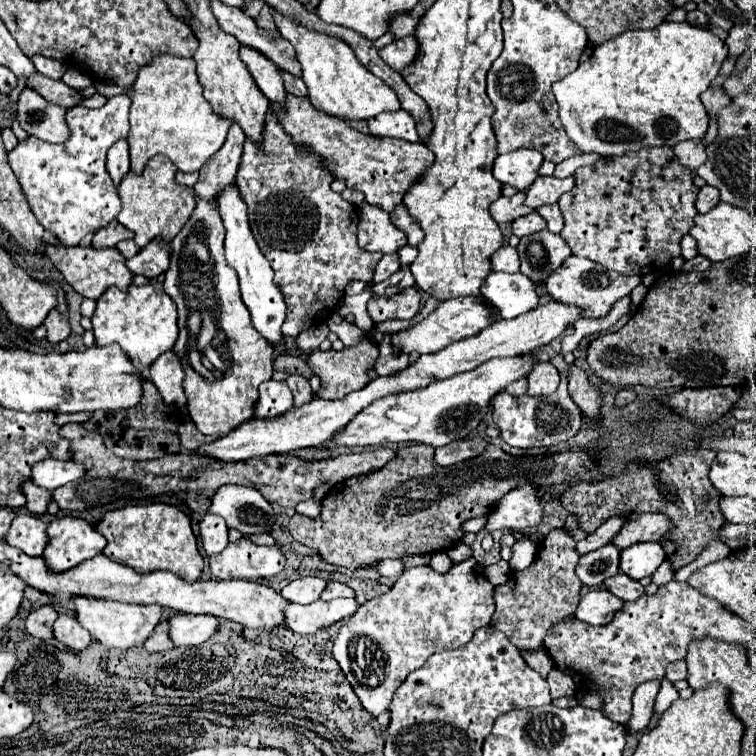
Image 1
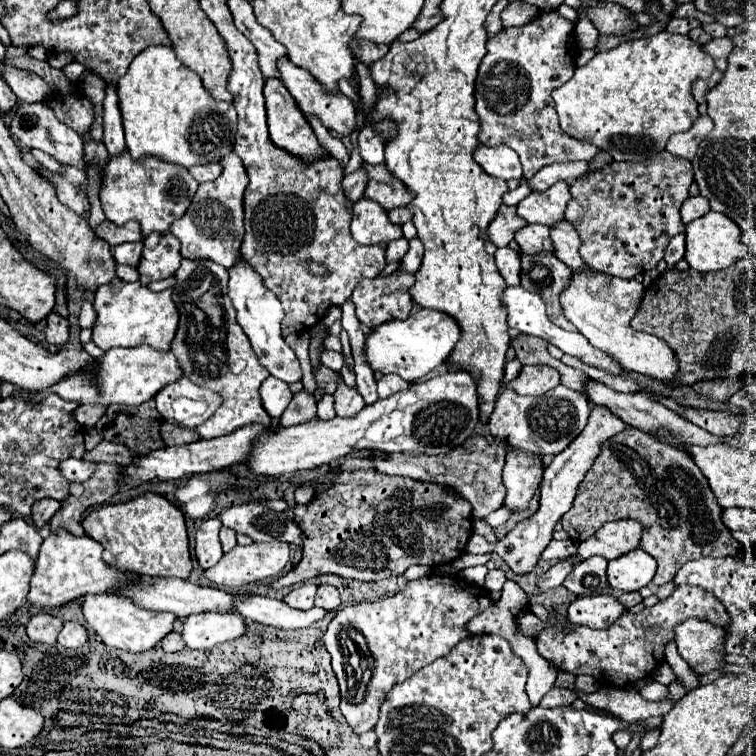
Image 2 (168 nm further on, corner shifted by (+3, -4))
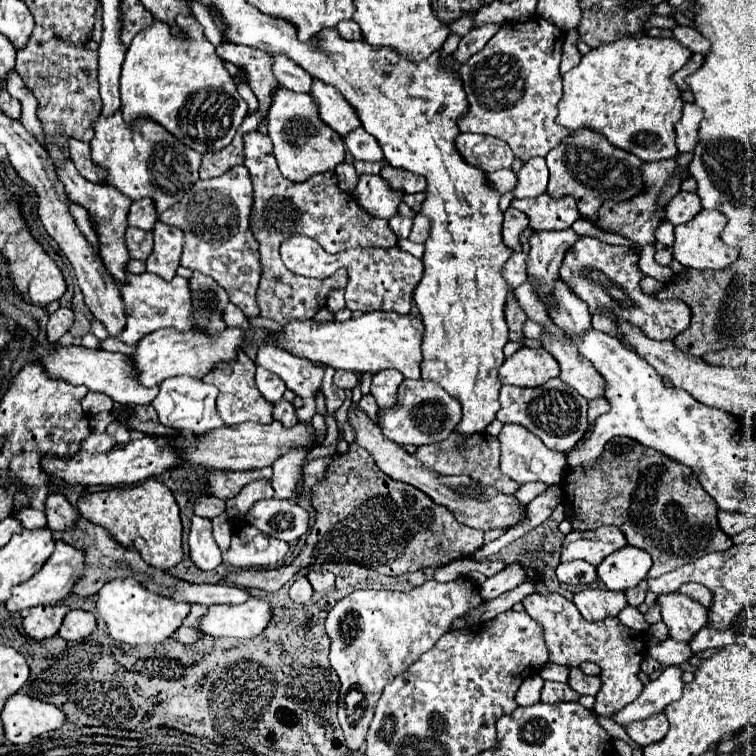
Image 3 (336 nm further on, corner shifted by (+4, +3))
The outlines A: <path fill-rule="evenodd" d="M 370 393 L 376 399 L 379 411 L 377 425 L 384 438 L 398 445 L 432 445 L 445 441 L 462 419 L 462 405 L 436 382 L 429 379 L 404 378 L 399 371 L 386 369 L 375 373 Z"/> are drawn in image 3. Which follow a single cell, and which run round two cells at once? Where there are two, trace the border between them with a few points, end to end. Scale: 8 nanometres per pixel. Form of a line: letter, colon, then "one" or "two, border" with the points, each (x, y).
A: two, border (404, 378), (397, 386), (395, 401), (390, 406), (379, 408)

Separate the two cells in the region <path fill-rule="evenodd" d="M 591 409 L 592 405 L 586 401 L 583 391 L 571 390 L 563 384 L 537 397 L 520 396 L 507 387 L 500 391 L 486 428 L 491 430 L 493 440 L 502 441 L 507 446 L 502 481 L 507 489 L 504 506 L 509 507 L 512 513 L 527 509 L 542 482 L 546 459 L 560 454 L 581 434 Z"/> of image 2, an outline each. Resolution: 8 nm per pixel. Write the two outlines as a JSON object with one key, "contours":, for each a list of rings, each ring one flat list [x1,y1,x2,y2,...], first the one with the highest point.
{"contours":[[[558,384,556,388,537,397,520,396,506,387,500,391,486,428,491,430,493,440,502,441,508,447,542,454,545,459,550,459,565,450,581,434,587,425,591,409,592,405,586,401,583,391,571,390,563,384]],[[514,446,506,447,502,470,503,485,507,489,504,506,509,507,512,513,527,509,540,487,546,465,542,454,526,452]]]}

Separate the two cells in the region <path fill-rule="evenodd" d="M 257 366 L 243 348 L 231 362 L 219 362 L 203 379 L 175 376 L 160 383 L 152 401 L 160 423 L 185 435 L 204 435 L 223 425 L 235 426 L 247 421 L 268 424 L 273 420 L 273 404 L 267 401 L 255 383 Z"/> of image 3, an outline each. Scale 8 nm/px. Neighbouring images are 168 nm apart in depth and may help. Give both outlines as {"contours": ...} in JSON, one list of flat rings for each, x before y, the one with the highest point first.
{"contours":[[[243,348,237,350,235,359,231,362,219,362,203,381,215,385,219,389,217,398,217,414,223,420,223,425,235,426,247,421,268,424,273,420,273,404,267,401,255,383,257,366]],[[175,376,164,379,164,382,160,383,156,398,152,401,152,407,158,414,160,423,166,427,179,431,179,434,204,435,204,433,223,426,223,420,217,414,218,395,218,387,203,379]]]}

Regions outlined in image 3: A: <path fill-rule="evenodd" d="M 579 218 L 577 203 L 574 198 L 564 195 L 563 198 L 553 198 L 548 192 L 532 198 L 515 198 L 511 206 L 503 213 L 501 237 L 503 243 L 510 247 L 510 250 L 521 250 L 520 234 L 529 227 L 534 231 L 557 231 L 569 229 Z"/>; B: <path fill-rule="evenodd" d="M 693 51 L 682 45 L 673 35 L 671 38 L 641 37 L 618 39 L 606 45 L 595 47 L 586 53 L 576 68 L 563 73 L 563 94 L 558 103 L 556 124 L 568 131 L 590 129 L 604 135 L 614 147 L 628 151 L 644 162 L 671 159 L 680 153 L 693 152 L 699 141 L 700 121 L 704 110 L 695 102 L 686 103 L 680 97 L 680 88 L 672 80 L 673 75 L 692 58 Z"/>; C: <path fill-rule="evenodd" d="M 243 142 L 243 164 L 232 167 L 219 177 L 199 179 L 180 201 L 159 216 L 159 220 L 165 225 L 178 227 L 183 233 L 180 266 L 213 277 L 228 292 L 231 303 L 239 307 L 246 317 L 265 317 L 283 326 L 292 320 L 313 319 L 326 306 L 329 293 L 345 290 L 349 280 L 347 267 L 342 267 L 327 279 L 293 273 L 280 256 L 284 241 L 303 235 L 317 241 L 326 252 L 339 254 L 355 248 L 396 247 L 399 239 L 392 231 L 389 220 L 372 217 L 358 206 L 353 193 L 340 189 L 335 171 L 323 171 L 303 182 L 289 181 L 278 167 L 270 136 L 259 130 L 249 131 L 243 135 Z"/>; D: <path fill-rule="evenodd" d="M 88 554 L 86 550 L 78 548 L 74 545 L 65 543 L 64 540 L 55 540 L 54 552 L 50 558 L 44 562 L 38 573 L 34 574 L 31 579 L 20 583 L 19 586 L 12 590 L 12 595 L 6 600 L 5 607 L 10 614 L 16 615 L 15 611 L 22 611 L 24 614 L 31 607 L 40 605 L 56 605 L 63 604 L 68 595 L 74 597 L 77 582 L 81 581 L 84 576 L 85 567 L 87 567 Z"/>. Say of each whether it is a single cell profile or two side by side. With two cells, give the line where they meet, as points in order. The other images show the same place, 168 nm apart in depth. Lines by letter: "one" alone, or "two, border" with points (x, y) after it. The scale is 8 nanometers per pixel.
A: two, border (511, 206), (518, 208), (527, 216), (529, 226)
B: two, border (685, 104), (681, 108), (679, 119), (673, 125), (675, 130), (674, 144), (678, 153)
C: two, border (243, 163), (252, 186), (248, 224), (257, 243), (260, 266), (255, 296), (259, 315)
D: one

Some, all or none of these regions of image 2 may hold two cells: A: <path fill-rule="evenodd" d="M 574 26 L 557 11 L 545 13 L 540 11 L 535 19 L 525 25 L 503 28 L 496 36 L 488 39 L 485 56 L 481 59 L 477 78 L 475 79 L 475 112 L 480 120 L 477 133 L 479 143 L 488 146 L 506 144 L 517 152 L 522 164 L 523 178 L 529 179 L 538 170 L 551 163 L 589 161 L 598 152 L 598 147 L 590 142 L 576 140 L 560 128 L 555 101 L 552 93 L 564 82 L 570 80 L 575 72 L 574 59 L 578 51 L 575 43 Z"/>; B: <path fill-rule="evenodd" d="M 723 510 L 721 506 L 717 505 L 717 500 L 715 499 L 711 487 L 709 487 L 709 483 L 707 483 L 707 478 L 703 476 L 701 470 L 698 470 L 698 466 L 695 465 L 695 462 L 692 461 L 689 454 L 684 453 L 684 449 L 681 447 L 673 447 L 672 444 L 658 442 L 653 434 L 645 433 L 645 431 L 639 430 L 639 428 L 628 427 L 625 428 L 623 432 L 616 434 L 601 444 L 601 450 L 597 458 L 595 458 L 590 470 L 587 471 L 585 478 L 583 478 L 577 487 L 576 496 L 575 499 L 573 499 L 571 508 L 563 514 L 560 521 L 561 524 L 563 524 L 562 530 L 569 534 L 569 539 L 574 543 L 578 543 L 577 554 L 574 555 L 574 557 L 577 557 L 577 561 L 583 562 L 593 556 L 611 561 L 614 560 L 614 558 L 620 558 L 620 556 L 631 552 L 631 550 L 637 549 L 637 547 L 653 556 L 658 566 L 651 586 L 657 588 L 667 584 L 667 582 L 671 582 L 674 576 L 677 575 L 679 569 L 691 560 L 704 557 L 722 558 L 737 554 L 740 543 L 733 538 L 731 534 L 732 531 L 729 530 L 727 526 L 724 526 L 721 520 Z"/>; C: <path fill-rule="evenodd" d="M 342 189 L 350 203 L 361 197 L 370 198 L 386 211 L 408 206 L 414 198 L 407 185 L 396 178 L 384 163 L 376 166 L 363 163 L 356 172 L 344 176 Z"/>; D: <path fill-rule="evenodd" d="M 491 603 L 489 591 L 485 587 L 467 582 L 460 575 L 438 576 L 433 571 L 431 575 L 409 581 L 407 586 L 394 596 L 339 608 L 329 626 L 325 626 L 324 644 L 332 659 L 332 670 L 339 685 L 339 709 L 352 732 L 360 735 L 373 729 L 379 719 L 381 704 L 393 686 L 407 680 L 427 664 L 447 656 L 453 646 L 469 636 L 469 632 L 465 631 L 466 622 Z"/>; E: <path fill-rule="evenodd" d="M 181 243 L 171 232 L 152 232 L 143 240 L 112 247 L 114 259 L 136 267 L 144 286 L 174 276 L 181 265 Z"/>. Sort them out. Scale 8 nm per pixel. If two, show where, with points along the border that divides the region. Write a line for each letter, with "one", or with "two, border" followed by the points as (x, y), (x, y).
A: one
B: two, border (578, 543), (607, 521), (630, 518), (636, 519), (642, 527), (639, 546)
C: two, border (363, 166), (367, 173), (367, 181), (363, 190), (364, 196)
D: one
E: two, border (143, 240), (140, 259), (135, 266)

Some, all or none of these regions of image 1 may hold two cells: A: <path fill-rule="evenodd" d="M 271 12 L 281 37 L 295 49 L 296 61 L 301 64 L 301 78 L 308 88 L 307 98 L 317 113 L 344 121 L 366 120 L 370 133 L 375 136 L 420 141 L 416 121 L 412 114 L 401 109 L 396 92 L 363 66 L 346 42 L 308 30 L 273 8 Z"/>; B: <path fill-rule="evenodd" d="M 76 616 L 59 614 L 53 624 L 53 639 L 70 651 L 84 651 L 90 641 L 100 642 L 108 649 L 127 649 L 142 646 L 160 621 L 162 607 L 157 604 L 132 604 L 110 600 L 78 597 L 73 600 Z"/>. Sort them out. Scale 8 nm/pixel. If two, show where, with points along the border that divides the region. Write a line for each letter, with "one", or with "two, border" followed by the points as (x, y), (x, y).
A: two, border (401, 109), (391, 112), (380, 112), (366, 120)
B: two, border (74, 617), (81, 623), (93, 640)

